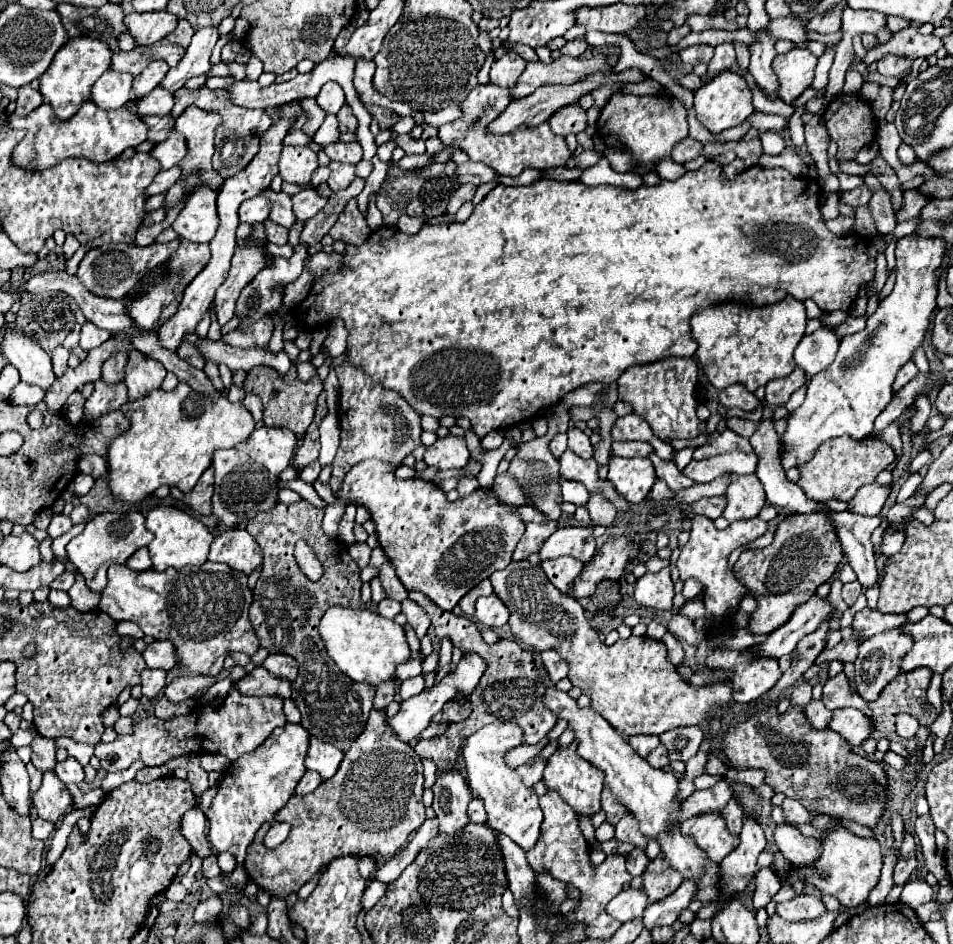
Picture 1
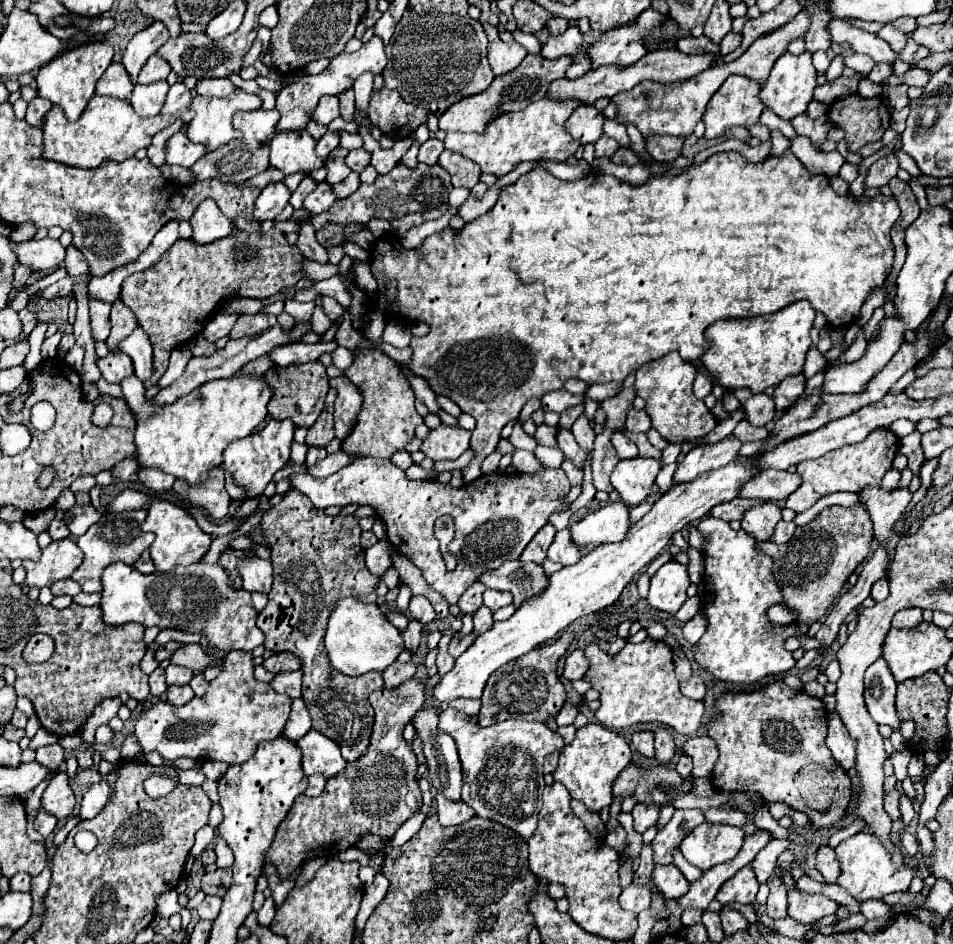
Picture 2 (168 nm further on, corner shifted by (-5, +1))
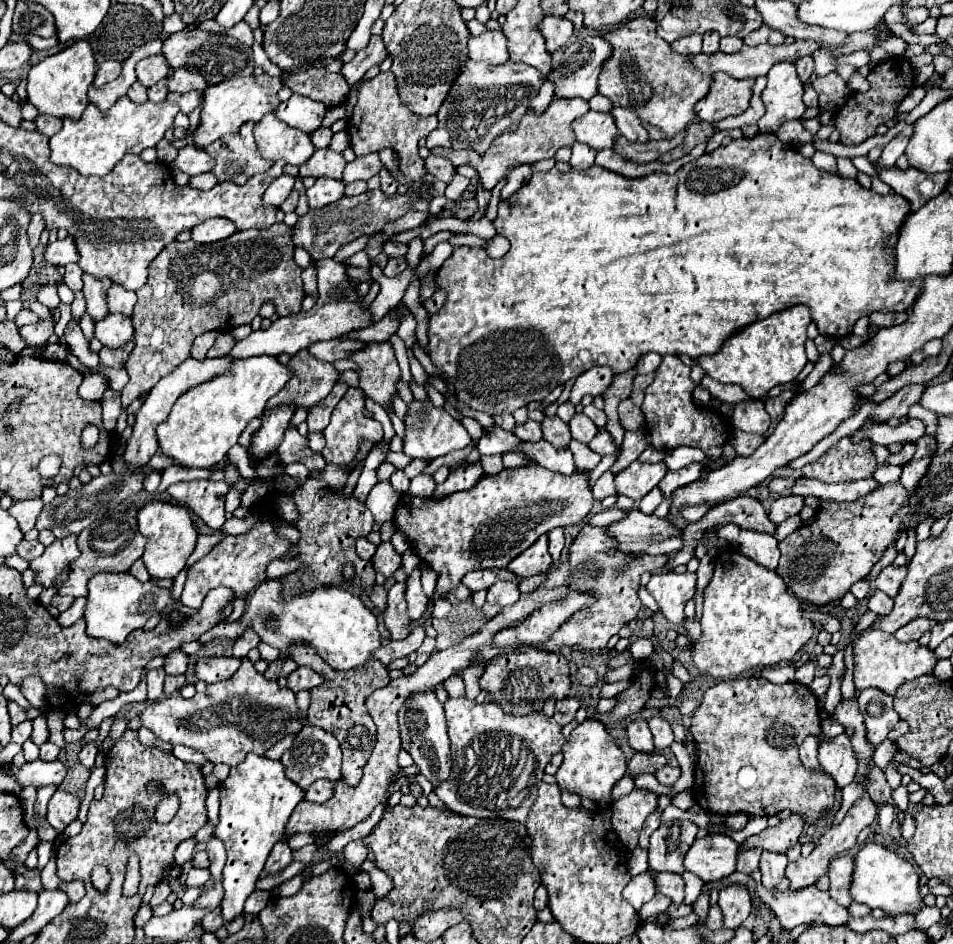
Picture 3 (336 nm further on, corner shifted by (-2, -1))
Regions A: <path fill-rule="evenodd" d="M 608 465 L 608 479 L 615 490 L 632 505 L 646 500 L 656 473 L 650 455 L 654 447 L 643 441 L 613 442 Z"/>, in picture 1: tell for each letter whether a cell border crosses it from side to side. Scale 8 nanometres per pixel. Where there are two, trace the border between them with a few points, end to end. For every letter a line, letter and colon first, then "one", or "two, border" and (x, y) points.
A: two, border (612, 455), (631, 457), (649, 458)

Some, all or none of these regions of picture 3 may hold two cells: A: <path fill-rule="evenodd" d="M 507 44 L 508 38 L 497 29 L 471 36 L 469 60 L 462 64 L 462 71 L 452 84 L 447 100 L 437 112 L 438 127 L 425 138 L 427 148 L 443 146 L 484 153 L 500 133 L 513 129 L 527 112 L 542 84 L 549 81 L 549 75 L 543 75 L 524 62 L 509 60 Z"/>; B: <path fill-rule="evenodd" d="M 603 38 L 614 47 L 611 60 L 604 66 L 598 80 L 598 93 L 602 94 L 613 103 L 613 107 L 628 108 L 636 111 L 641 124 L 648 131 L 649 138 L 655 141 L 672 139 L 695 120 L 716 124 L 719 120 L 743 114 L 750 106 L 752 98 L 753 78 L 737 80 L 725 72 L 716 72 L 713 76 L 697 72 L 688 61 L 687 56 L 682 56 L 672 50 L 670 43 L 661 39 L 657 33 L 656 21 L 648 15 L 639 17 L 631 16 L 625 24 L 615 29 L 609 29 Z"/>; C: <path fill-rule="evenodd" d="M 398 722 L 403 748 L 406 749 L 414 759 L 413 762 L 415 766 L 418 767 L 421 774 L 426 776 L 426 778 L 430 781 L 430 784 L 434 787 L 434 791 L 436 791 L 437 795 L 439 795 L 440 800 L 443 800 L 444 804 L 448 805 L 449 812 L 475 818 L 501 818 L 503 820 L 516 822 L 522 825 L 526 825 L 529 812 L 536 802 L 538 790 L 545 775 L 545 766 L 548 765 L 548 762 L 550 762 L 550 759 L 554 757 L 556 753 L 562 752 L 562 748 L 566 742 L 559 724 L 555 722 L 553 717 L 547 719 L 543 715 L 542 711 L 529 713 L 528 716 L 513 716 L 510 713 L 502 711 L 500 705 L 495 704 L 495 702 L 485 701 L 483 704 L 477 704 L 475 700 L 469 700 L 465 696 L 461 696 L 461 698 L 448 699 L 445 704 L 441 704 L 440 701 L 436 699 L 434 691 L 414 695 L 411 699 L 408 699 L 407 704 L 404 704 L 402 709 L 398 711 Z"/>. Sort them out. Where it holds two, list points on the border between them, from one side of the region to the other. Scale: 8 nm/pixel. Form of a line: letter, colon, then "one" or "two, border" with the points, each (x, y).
A: two, border (508, 58), (499, 64), (469, 59)
B: two, border (713, 76), (709, 90), (693, 108), (697, 119)
C: two, border (443, 704), (452, 762), (449, 776), (442, 783), (434, 787)

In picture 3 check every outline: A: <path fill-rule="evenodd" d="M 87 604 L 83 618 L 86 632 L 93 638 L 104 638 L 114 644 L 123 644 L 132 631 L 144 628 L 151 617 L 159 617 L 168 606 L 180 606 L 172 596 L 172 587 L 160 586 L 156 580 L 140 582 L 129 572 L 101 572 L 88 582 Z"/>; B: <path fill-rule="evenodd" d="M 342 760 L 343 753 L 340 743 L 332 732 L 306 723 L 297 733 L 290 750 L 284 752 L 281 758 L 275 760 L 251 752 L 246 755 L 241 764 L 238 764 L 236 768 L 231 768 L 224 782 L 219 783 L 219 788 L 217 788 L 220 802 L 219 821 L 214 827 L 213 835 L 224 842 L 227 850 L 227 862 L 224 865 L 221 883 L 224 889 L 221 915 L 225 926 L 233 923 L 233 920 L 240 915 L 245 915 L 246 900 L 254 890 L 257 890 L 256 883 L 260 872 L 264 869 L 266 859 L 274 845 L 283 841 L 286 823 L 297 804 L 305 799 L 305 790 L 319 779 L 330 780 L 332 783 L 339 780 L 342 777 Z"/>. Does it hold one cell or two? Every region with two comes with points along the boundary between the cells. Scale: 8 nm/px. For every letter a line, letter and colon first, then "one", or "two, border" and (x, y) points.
A: one
B: two, border (278, 759), (283, 763), (284, 774), (304, 791)

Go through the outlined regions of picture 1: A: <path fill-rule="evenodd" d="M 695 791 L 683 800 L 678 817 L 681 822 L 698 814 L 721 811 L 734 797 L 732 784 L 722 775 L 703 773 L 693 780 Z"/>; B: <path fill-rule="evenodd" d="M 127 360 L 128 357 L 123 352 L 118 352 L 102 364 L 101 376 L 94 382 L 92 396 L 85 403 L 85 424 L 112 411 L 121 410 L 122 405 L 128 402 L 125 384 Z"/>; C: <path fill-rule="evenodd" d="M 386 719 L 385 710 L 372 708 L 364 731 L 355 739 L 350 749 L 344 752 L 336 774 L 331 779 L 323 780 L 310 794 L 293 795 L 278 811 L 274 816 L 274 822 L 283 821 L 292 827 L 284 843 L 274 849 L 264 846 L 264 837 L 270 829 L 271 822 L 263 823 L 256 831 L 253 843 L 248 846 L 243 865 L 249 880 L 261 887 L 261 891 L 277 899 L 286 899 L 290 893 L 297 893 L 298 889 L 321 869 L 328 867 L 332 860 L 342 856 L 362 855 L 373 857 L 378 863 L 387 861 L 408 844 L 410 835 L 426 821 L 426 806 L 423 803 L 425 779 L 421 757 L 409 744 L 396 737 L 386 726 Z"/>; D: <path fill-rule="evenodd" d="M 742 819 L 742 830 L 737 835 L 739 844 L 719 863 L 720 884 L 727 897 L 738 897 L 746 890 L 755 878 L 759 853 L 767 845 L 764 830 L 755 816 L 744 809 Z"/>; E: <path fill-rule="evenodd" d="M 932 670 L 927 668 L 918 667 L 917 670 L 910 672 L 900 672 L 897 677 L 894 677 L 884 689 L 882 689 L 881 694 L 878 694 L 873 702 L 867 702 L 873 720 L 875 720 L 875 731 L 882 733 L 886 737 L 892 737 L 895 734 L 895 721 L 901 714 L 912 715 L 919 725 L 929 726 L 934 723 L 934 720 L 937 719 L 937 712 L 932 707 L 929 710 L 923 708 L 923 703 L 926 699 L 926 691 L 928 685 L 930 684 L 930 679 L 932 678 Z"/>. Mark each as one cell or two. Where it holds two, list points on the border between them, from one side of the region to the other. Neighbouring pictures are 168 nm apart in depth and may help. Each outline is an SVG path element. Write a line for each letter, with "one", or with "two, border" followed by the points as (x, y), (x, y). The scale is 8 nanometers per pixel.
A: two, border (723, 778), (720, 778), (708, 788), (695, 790)
B: two, border (100, 377), (108, 383), (124, 382)
C: one
D: one
E: one

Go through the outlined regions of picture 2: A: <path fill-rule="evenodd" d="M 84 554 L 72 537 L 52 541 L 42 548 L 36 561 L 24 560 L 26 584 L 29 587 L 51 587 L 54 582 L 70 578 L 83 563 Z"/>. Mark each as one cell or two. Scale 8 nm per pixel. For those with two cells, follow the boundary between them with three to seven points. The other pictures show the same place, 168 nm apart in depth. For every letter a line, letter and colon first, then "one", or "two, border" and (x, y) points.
A: one

